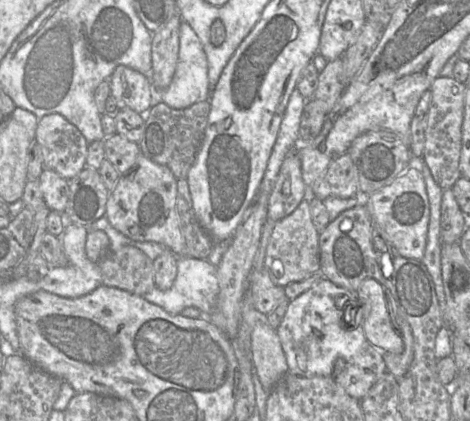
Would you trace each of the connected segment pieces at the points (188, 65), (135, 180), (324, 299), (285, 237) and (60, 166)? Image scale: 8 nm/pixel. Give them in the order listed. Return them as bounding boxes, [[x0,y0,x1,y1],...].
[[155,21,210,109],[104,152,186,257],[276,277,387,399],[264,200,320,287],[35,114,89,181]]

